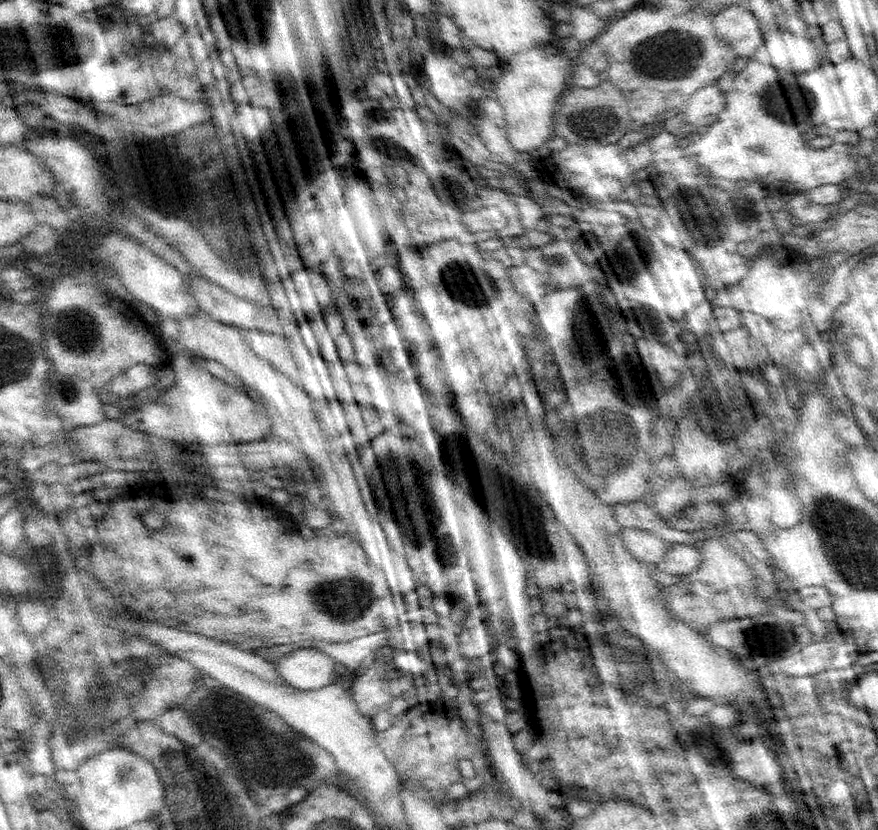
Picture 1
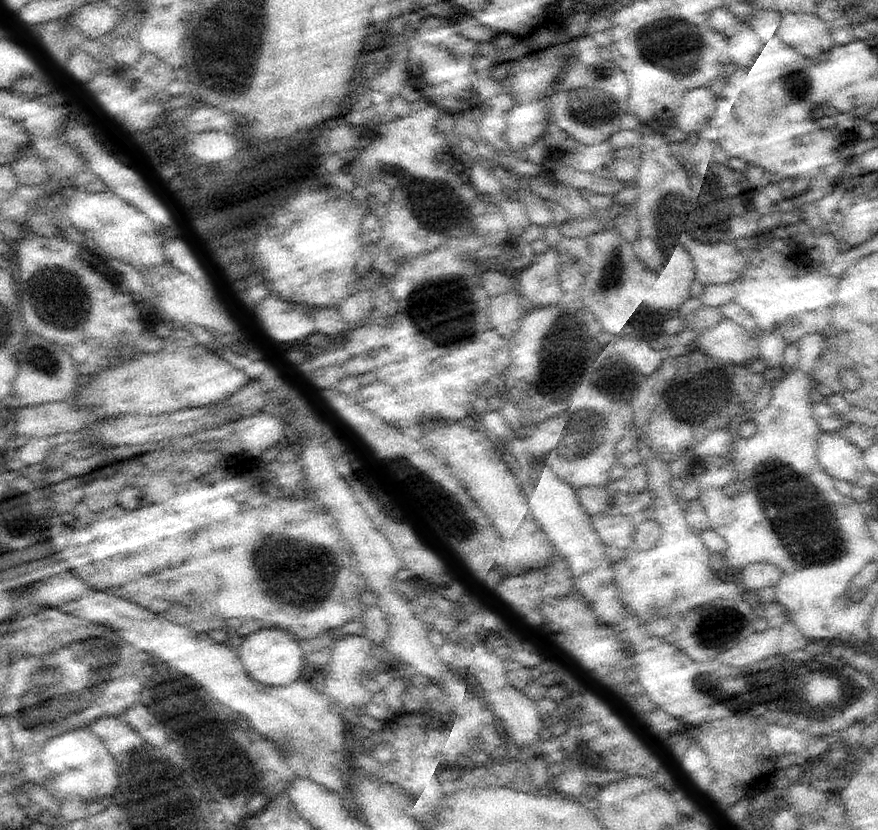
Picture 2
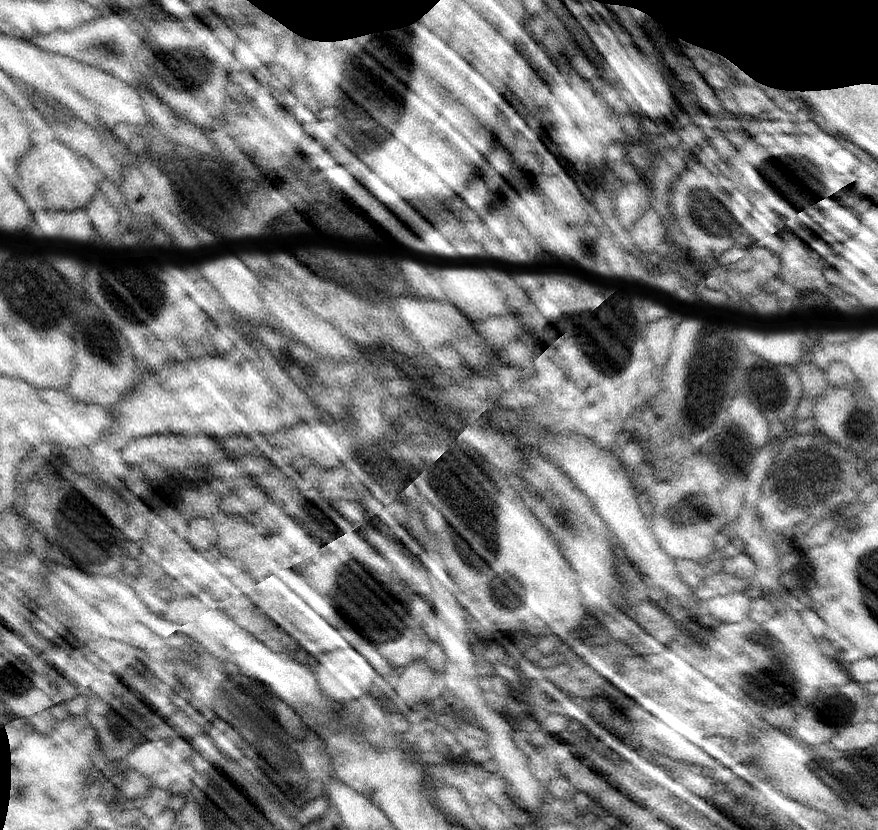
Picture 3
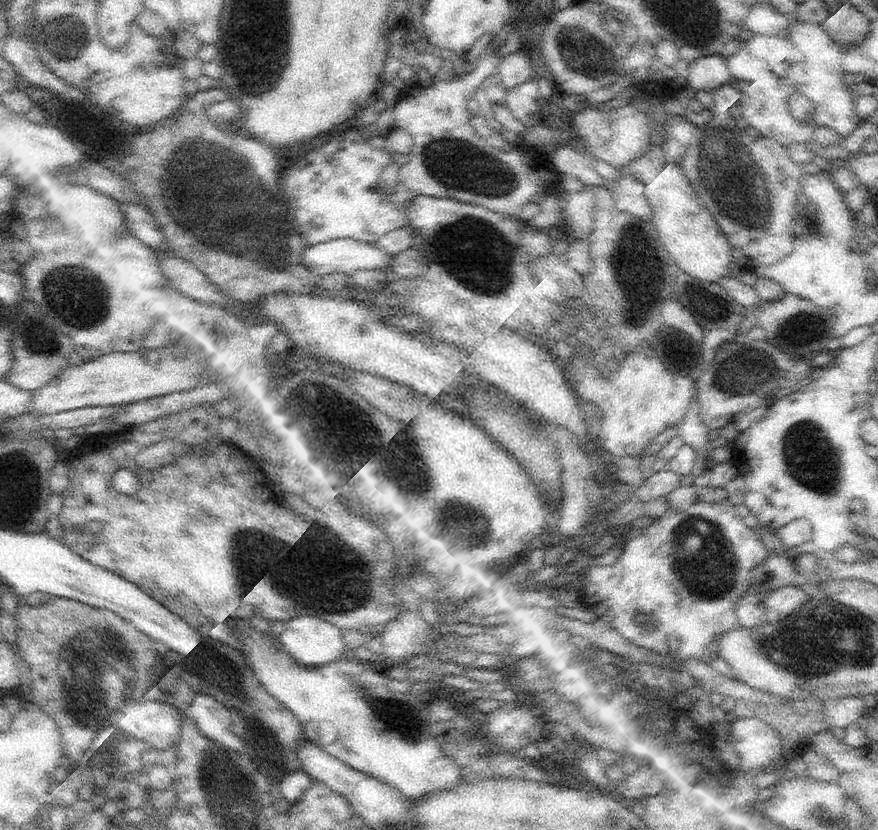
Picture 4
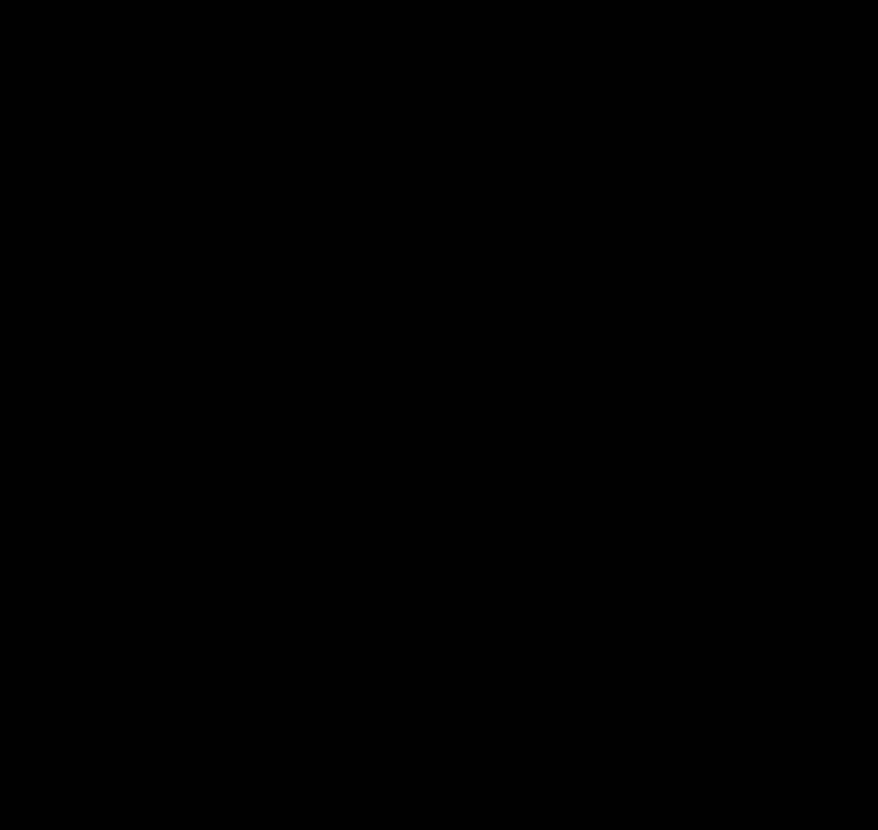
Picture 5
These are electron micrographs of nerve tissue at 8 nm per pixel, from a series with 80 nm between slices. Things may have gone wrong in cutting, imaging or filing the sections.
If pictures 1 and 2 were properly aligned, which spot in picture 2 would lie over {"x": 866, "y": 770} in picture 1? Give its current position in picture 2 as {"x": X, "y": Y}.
{"x": 805, "y": 779}

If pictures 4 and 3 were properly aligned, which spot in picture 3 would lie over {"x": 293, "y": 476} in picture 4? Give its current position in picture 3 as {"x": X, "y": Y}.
{"x": 398, "y": 509}

